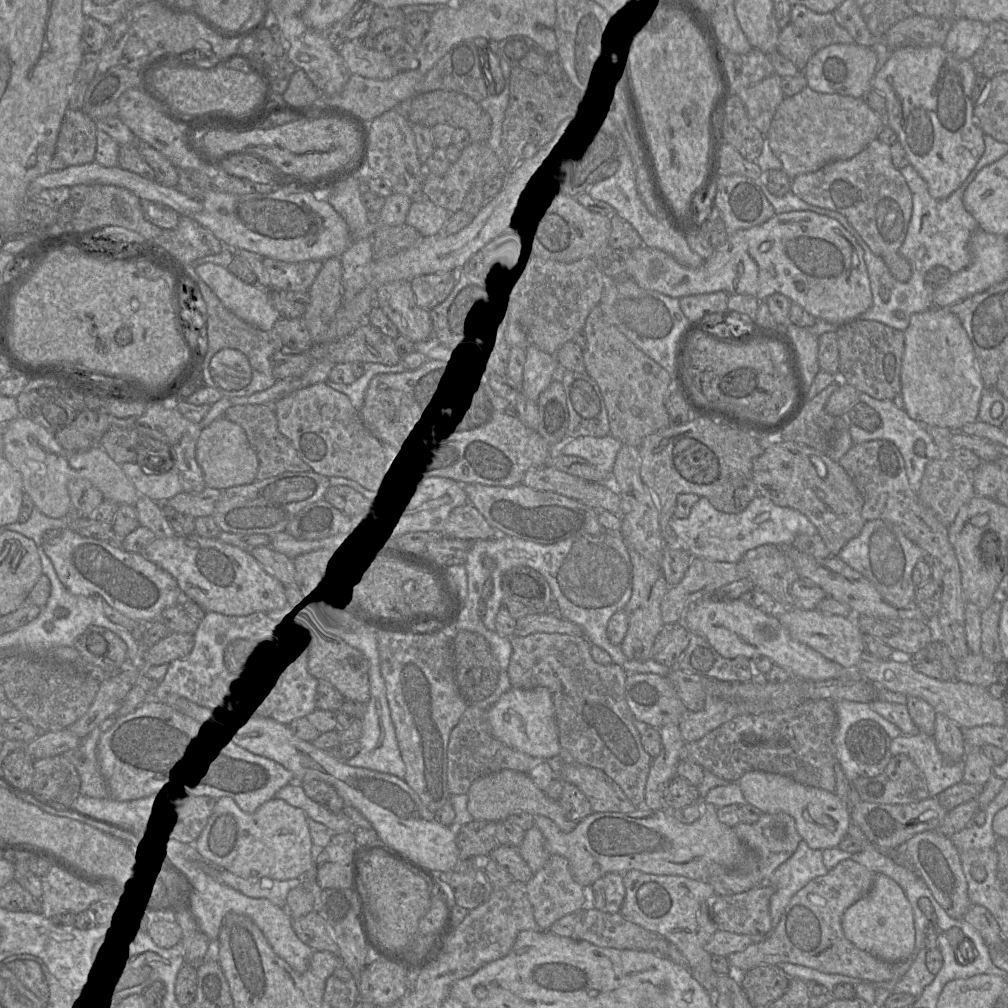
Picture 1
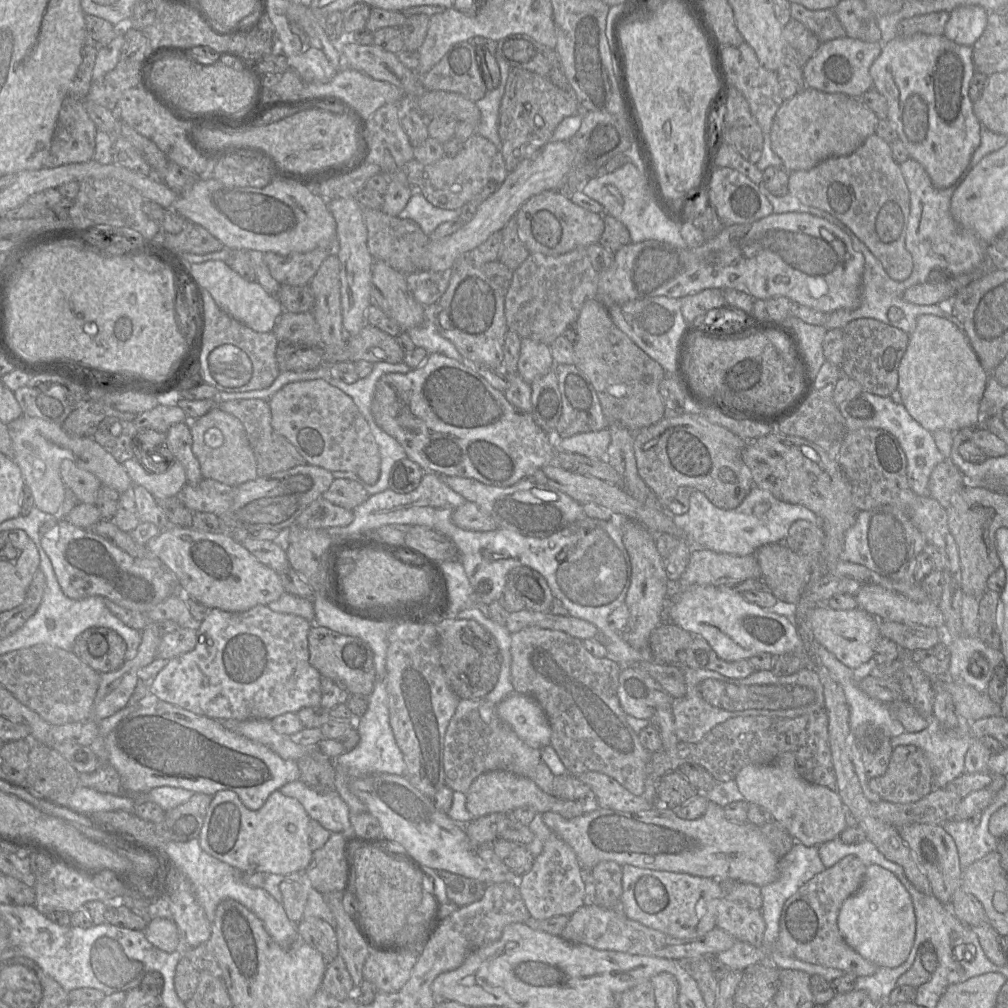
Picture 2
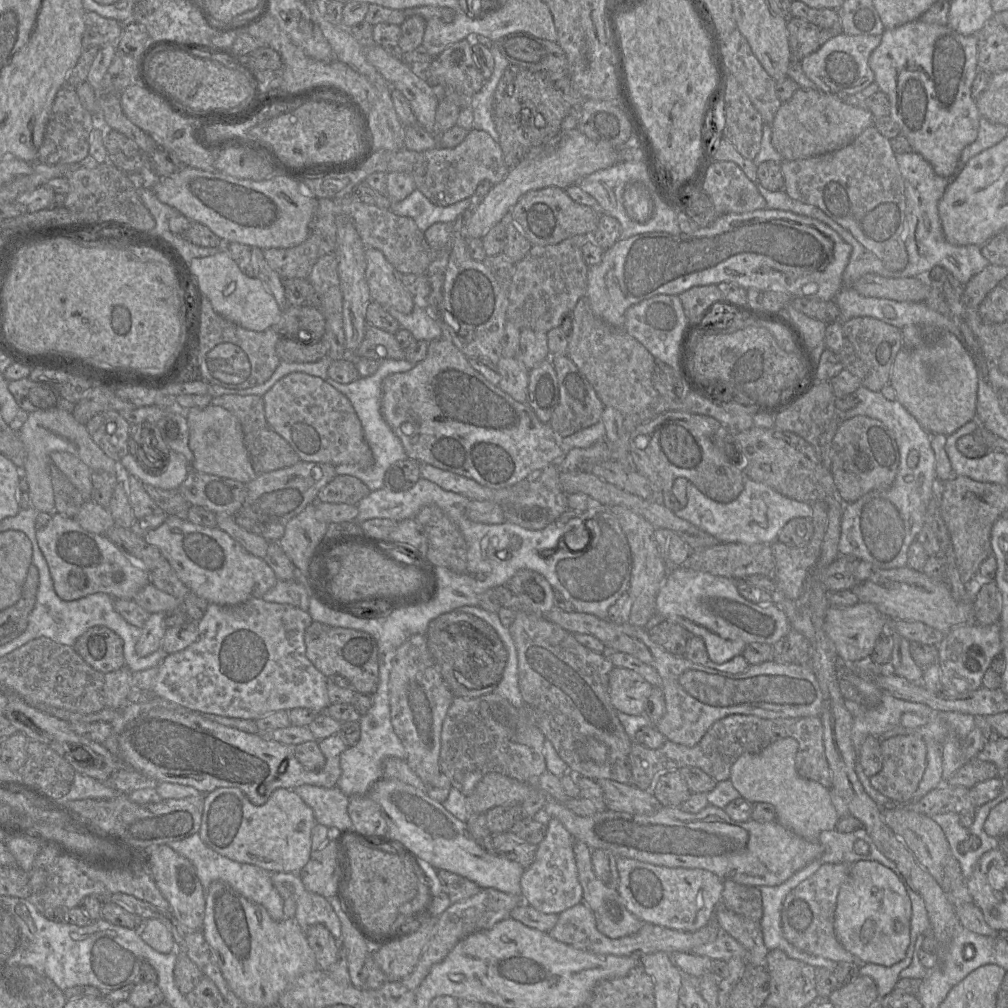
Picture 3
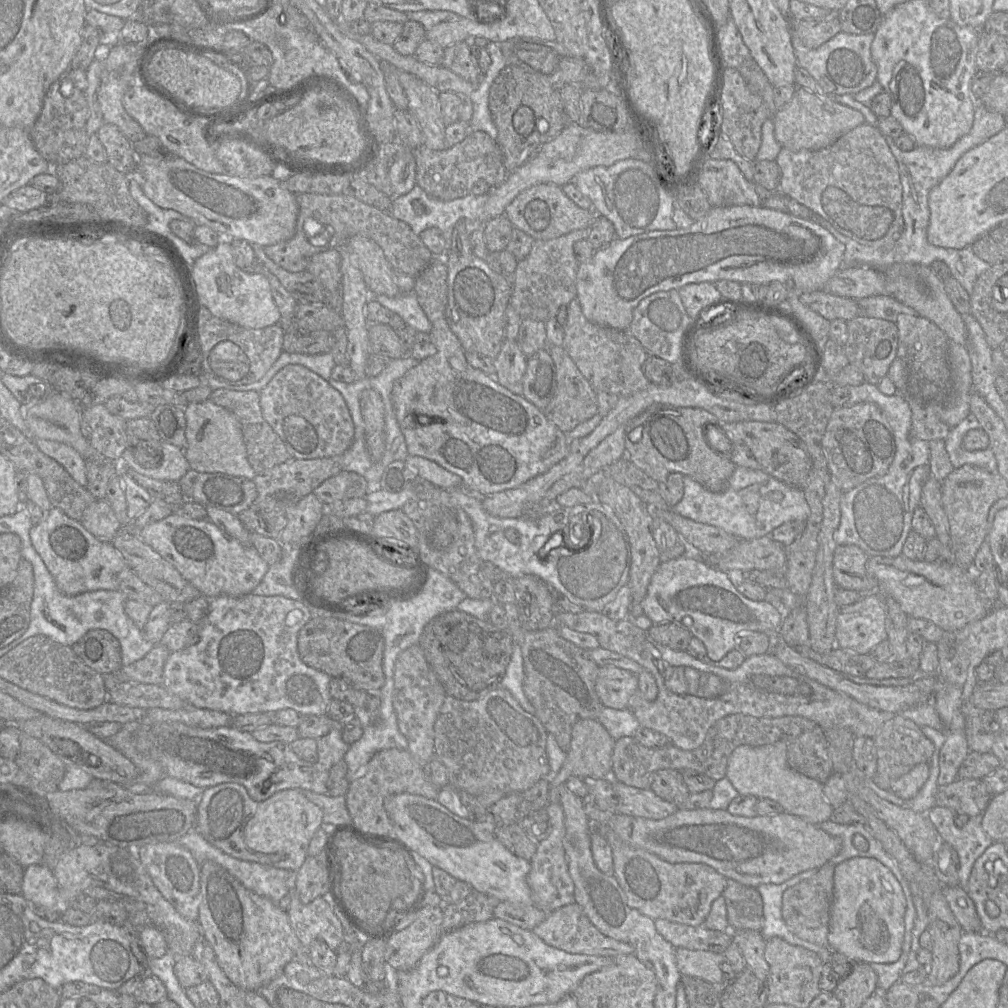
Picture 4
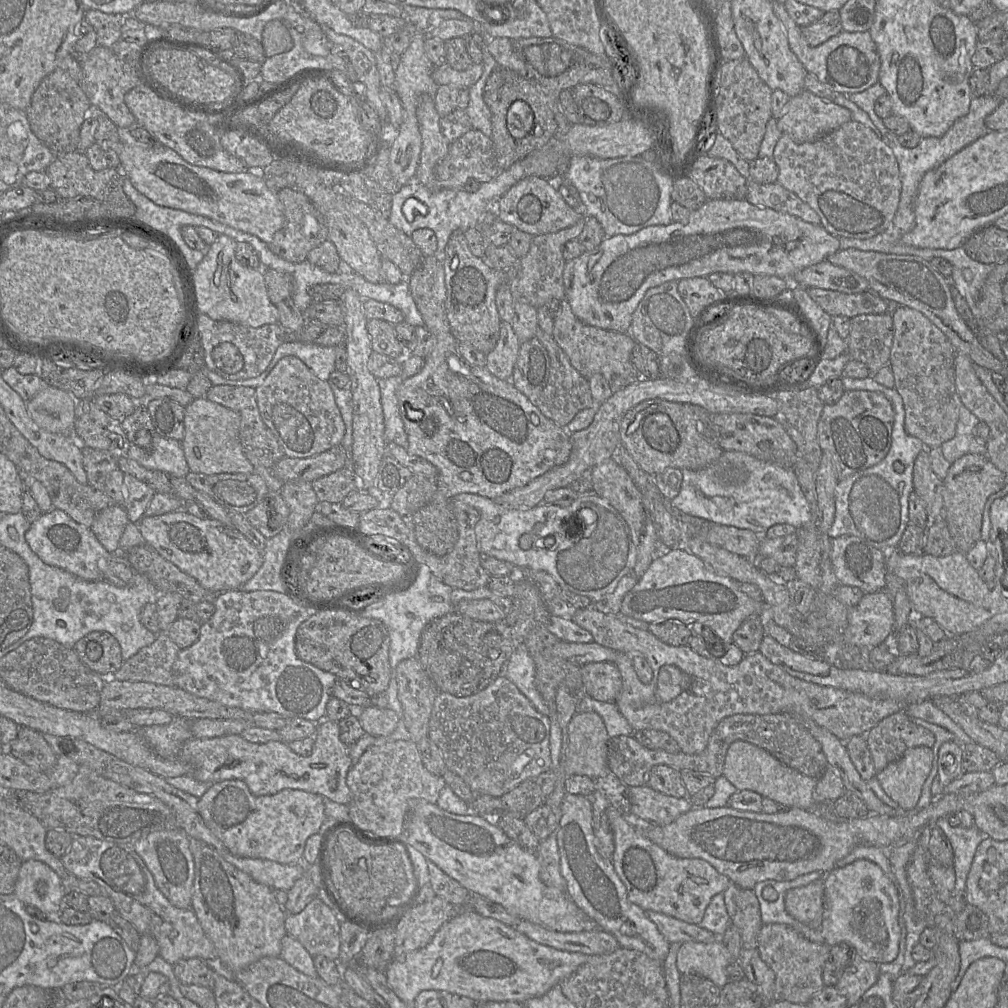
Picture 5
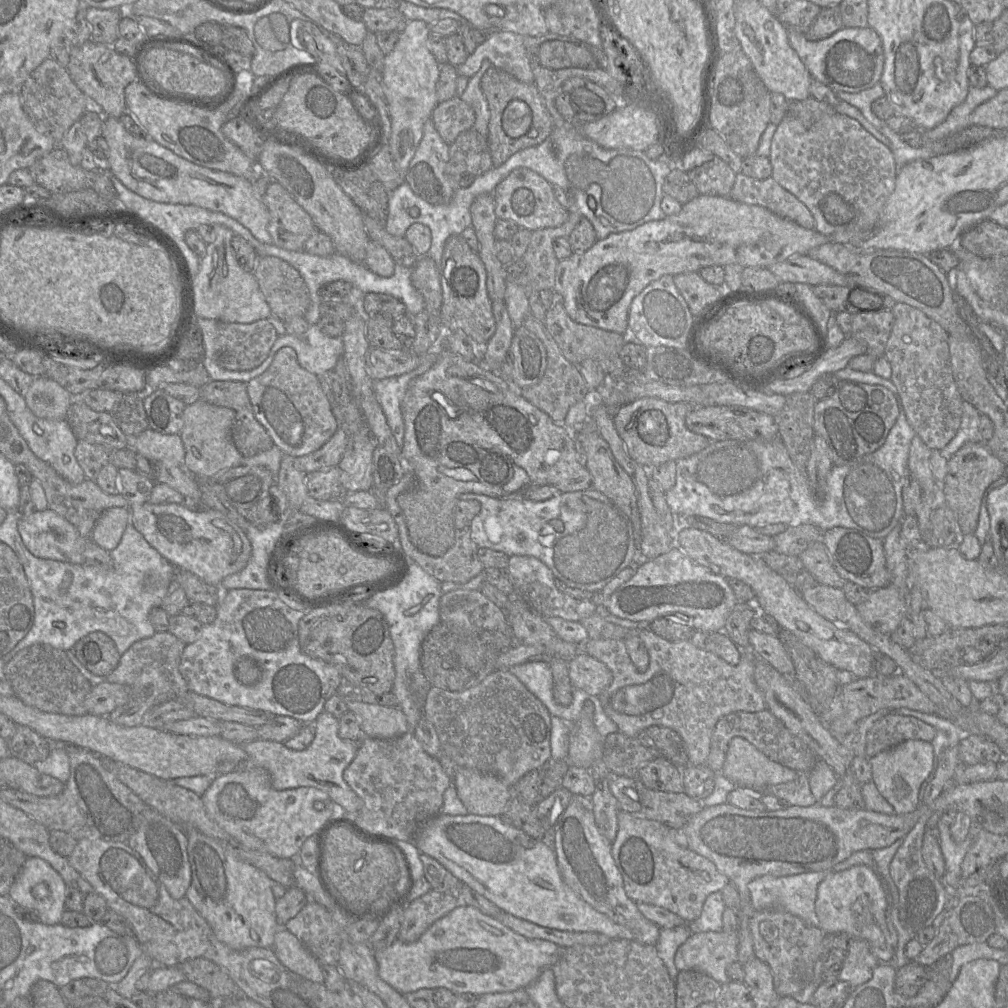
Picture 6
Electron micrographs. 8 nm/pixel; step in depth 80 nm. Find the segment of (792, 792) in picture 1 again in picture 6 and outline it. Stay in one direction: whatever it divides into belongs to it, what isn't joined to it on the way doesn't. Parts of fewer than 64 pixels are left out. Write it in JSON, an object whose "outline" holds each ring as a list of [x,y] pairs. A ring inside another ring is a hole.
{"outline":[[[735,737],[729,744],[721,774],[737,787],[765,790],[772,785],[793,781],[797,777],[798,772],[770,760],[747,740]]]}

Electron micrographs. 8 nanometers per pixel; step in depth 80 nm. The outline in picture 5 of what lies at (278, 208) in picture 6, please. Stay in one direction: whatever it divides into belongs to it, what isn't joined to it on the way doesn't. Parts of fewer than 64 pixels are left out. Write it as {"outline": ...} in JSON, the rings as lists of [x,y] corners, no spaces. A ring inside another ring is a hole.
{"outline":[[[285,187],[277,192],[277,197],[282,205],[285,222],[269,243],[270,250],[280,258],[300,263],[307,259],[310,250],[328,240],[328,229],[324,217],[313,202],[302,192],[292,187]]]}

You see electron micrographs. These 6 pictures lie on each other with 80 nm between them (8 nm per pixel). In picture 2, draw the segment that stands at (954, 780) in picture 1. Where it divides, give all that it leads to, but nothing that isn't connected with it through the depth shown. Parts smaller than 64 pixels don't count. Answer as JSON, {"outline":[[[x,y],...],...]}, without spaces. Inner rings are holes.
{"outline":[[[929,718],[929,725],[926,729],[917,733],[904,732],[899,736],[892,737],[890,743],[893,749],[902,745],[913,745],[920,748],[932,770],[933,788],[941,789],[965,772],[965,756],[973,739],[975,738],[970,733],[970,722],[960,721],[957,728],[944,730],[936,719]]]}

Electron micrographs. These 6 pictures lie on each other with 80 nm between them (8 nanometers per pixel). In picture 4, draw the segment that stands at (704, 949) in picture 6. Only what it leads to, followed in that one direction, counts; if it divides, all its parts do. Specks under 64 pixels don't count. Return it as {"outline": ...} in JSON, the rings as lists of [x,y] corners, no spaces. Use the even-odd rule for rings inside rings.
{"outline":[[[676,949],[676,964],[682,977],[698,977],[718,987],[724,985],[720,965],[724,954],[703,950]]]}

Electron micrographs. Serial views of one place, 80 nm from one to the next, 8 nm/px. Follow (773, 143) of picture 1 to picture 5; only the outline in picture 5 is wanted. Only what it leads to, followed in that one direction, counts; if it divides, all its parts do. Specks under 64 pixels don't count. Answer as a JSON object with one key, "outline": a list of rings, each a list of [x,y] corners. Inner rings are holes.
{"outline":[[[804,89],[791,97],[777,126],[796,143],[816,141],[852,120],[850,110]]]}

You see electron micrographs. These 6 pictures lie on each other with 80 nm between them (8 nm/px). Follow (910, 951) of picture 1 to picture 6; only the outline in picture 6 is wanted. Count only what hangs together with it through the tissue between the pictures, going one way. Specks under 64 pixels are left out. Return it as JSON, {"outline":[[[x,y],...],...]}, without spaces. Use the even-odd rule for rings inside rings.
{"outline":[[[858,865],[847,870],[831,870],[819,884],[815,903],[818,927],[827,934],[844,932],[852,938],[864,939],[878,960],[889,961],[894,956],[890,932],[887,927],[886,884],[871,868]]]}

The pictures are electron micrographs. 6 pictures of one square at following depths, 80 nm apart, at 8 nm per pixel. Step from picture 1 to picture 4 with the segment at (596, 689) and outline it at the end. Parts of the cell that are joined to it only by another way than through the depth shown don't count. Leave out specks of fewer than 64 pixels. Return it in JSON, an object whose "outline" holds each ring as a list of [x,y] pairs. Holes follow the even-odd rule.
{"outline":[[[516,604],[500,605],[506,612],[508,630],[514,642],[522,649],[524,693],[534,706],[536,717],[547,732],[555,737],[559,747],[567,752],[574,724],[581,719],[598,719],[603,707],[595,690],[600,666],[589,656],[587,650],[561,637],[554,624],[542,630],[526,630],[520,623]]]}

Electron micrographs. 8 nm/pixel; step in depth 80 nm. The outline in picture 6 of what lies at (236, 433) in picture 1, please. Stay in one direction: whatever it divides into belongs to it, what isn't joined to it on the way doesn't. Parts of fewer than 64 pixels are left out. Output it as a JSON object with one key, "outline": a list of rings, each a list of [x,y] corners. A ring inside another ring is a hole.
{"outline":[[[199,399],[184,409],[184,425],[180,436],[185,449],[184,469],[200,476],[213,476],[218,472],[242,465],[242,454],[237,450],[232,440],[232,426],[235,411],[209,404]]]}

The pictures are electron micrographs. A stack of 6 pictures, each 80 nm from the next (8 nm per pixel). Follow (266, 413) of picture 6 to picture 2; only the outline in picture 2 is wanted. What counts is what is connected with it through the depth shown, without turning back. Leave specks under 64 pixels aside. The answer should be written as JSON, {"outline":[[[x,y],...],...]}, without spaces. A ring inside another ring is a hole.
{"outline":[[[324,379],[291,382],[269,400],[271,425],[285,437],[307,464],[330,472],[349,471],[367,484],[375,484],[380,475],[381,457],[370,427],[353,399]]]}

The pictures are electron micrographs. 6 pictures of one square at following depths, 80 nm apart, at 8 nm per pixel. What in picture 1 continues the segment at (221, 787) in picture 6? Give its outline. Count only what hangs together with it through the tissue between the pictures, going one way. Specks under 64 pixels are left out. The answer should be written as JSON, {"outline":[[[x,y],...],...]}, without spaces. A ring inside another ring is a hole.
{"outline":[[[221,796],[194,849],[205,861],[244,879],[302,879],[315,863],[315,848],[307,820],[302,809],[279,798],[273,797],[255,812],[246,813],[234,799]]]}

